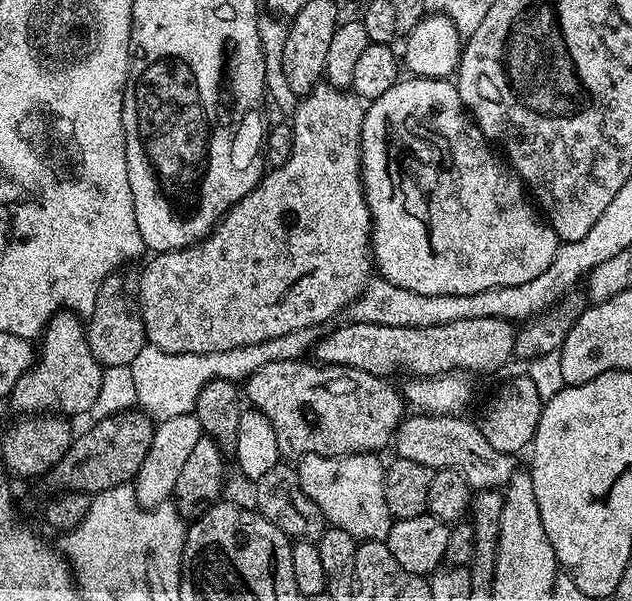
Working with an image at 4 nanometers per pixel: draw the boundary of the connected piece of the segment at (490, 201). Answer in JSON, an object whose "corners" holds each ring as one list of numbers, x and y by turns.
{"corners":[[407,76,395,82,393,88,389,88,389,92,373,99,363,111,359,163,363,173,363,191,367,197,367,207,373,223,371,231,373,258,377,263,378,273,393,284,397,284,409,292,421,292,425,296,437,296,438,294,465,296,473,292,485,292,485,288,529,284,529,280,541,276,541,272,545,272,549,268,549,264,553,264,553,256,559,251,561,245,559,237,537,213,536,207,523,185,522,178,496,153,492,143,488,142,487,137,479,131,479,127,475,125,467,107,463,105,459,87,454,81,446,78]]}

